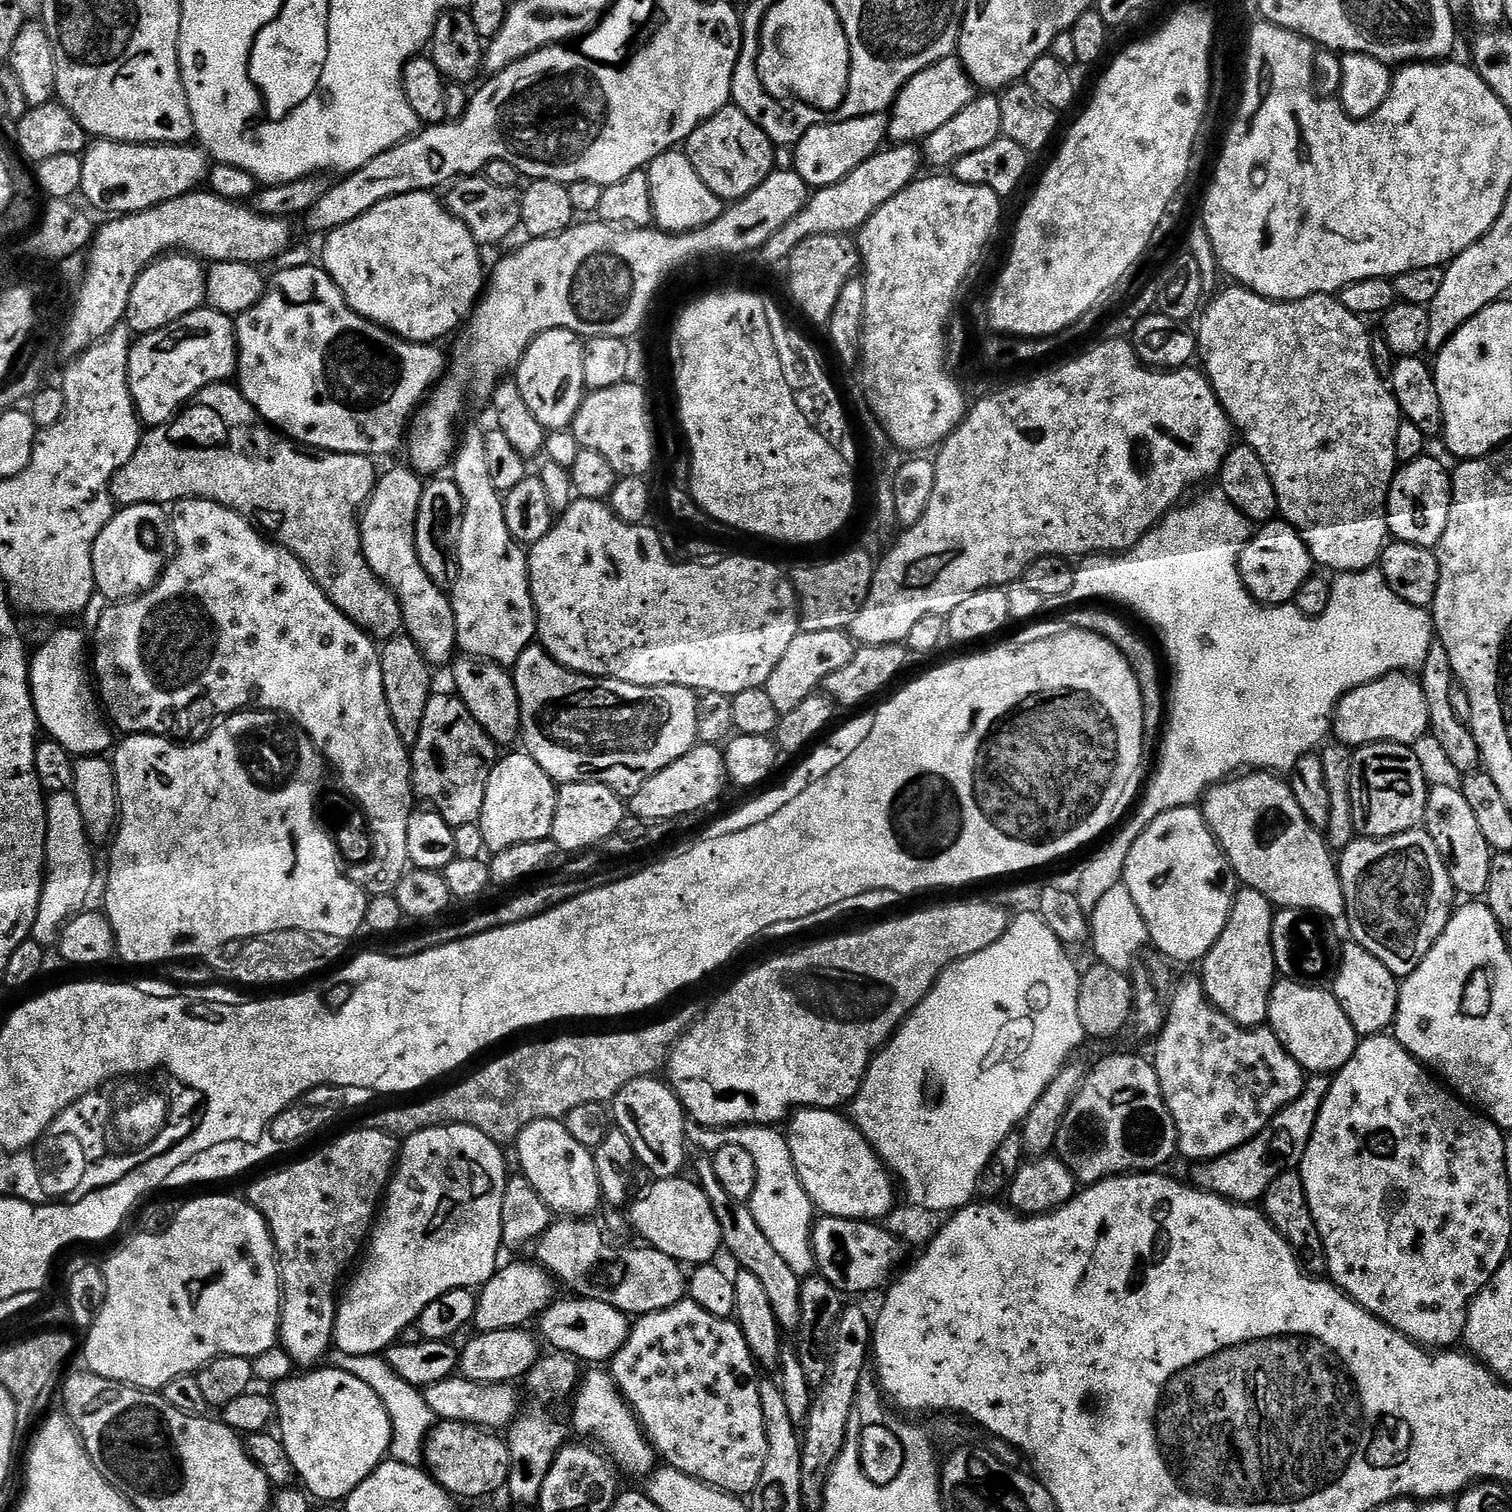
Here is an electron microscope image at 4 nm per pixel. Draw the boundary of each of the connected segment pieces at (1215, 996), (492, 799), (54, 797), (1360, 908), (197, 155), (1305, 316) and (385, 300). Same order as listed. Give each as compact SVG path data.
M1241 887L1232 899L1232 909L1218 942L1214 942L1214 946L1202 961L1204 992L1208 996L1208 1000L1222 1014L1226 1014L1235 1024L1241 1024L1243 1028L1261 1027L1268 1018L1268 999L1272 997L1272 986L1278 980L1274 946L1272 945L1273 915L1272 901L1258 890Z
M519 751L509 756L501 755L486 782L486 802L482 802L478 829L492 854L510 850L510 846L518 846L522 842L546 840L552 834L557 785L527 751Z
M71 791L51 793L47 797L46 807L48 809L44 847L46 875L31 939L45 946L51 946L57 943L61 928L73 916L85 911L87 904L84 903L88 900L88 891L92 888L96 868L92 865L94 848L86 834L86 826L82 822L82 810L78 810L76 797Z
M1428 831L1403 832L1397 836L1388 836L1385 840L1357 838L1339 853L1338 871L1344 891L1346 921L1352 931L1351 939L1378 958L1397 978L1411 974L1422 958L1426 958L1442 930L1446 930L1454 911L1454 889L1450 874Z
M97 139L89 143L82 153L82 186L79 195L85 196L100 212L116 216L131 216L147 208L170 202L179 196L199 189L210 171L210 160L205 149L187 144L126 144L122 140Z
M1231 286L1225 290L1217 291L1215 295L1207 301L1206 307L1199 313L1198 321L1200 320L1200 328L1198 327L1198 356L1204 365L1202 371L1207 376L1209 382L1212 383L1214 394L1218 398L1218 402L1224 407L1224 413L1229 418L1229 421L1234 425L1235 431L1242 435L1243 443L1247 444L1257 454L1258 458L1262 458L1262 466L1266 466L1266 474L1270 474L1270 482L1274 482L1274 494L1278 494L1278 506L1280 507L1279 515L1283 517L1287 523L1299 532L1301 538L1306 542L1306 546L1310 550L1313 561L1317 565L1320 564L1324 568L1329 568L1332 574L1343 574L1346 572L1367 572L1375 569L1380 563L1380 556L1384 553L1384 545L1389 543L1390 533L1388 531L1388 489L1392 487L1392 478L1398 471L1398 461L1394 454L1394 438L1398 438L1398 426L1401 422L1400 407L1396 401L1396 395L1391 390L1391 387L1386 383L1385 377L1380 376L1378 370L1374 366L1374 358L1371 357L1371 335L1370 330L1364 324L1365 321L1353 314L1350 310L1346 310L1346 306L1342 306L1342 302L1332 294L1321 294L1319 296L1307 296L1301 300L1267 300L1265 296L1259 296L1256 292L1243 286Z
M429 190L392 196L354 218L354 222L346 222L346 226L338 226L323 237L322 267L338 286L346 303L362 318L414 344L440 342L436 340L450 335L460 323L461 327L486 287L486 268L484 272L480 261L481 245L436 195Z

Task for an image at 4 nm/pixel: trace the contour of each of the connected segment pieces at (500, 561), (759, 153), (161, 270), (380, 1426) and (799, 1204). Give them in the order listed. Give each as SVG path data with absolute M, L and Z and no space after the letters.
M483 427L468 428L465 432L463 429L450 465L451 479L456 481L464 499L464 515L458 521L458 531L454 536L454 564L458 571L454 576L450 599L456 619L459 651L477 660L488 660L491 664L514 666L537 639L536 607L532 604L532 587L528 581L528 552L512 537L510 530L506 530L502 494L494 490L494 482L490 482L484 433Z
M729 106L706 118L686 141L686 153L694 170L706 184L725 202L741 200L762 186L777 167L776 152L771 138L750 120L741 108Z
M165 254L159 260L153 260L134 282L126 323L136 334L157 332L178 322L178 318L205 307L207 295L206 268L197 257L191 254Z
M335 1366L324 1367L300 1374L304 1376L293 1374L275 1385L274 1416L284 1427L283 1444L293 1453L332 1448L332 1456L325 1458L321 1468L300 1462L295 1465L295 1475L304 1476L303 1487L317 1501L343 1501L379 1464L385 1463L392 1447L392 1427L386 1406L362 1378Z
M737 1126L723 1130L708 1130L703 1133L700 1144L709 1153L717 1152L722 1146L742 1146L742 1150L754 1158L756 1181L750 1207L754 1222L766 1234L766 1239L778 1250L786 1266L801 1278L807 1278L817 1271L815 1254L812 1253L812 1229L814 1225L814 1205L806 1194L796 1173L794 1158L790 1154L788 1137L776 1126Z

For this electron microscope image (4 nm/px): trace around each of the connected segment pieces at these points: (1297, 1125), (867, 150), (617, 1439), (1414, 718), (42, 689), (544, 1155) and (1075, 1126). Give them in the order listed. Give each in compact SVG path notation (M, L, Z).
M1309 1075L1303 1094L1294 1103L1287 1104L1255 1138L1238 1146L1230 1154L1193 1163L1190 1177L1192 1187L1201 1188L1203 1192L1213 1192L1223 1200L1233 1200L1236 1204L1252 1206L1263 1201L1266 1190L1270 1182L1274 1182L1274 1178L1278 1178L1285 1170L1299 1169L1300 1159L1306 1154L1306 1146L1312 1137L1318 1114L1322 1110L1329 1083L1327 1075Z
M876 113L840 120L838 123L816 124L793 147L793 171L814 190L841 181L883 147L887 139L888 122L889 117L885 113Z
M588 1370L583 1373L580 1387L576 1389L576 1395L570 1404L570 1428L575 1435L576 1432L580 1435L577 1437L591 1438L593 1441L601 1440L596 1442L603 1445L613 1465L623 1475L625 1472L628 1476L648 1478L657 1467L658 1453L653 1448L652 1441L648 1439L635 1412L607 1371Z
M1407 671L1388 672L1344 695L1334 709L1334 736L1355 750L1365 744L1413 746L1430 732L1430 710L1421 681Z
M77 628L54 633L37 652L31 653L28 681L32 683L32 701L39 727L43 731L45 728L48 731L45 733L73 757L104 756L107 748L113 747L113 729L106 719L97 689L90 683L89 637L87 640L85 633Z
M535 1120L520 1132L520 1137L514 1141L516 1156L520 1159L519 1171L538 1190L540 1197L548 1203L553 1213L564 1218L588 1218L593 1215L596 1207L601 1207L600 1183L596 1173L596 1157L590 1148L581 1142L576 1142L567 1132L565 1125L558 1120Z
M1108 1056L1096 1069L1089 1071L1084 1077L1082 1086L1076 1091L1076 1097L1070 1102L1070 1106L1066 1110L1064 1120L1060 1124L1060 1129L1056 1135L1054 1145L1055 1155L1076 1175L1077 1181L1081 1185L1096 1184L1099 1180L1107 1180L1110 1176L1119 1176L1121 1174L1152 1174L1163 1164L1168 1164L1172 1160L1172 1155L1177 1155L1180 1143L1178 1142L1178 1130L1174 1126L1174 1118L1170 1114L1170 1110L1166 1106L1166 1102L1162 1098L1162 1086L1158 1086L1158 1074L1155 1067L1151 1063L1148 1064L1140 1056Z

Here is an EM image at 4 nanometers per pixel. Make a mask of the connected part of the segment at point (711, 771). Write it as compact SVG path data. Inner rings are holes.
M697 743L682 758L670 766L658 770L627 801L626 808L637 820L679 821L679 816L700 812L708 808L724 792L728 771L724 765L724 753L715 744Z

